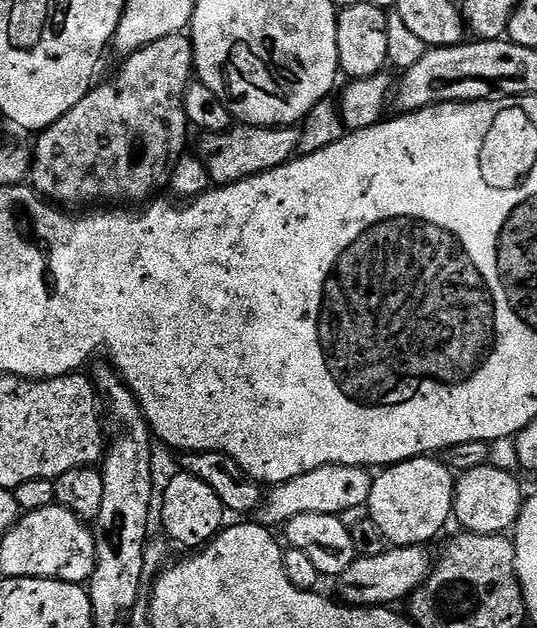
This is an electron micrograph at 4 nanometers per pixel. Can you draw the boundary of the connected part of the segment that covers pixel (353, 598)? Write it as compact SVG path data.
M425 544L387 548L384 555L376 555L372 559L358 557L348 571L344 571L336 579L339 602L351 607L390 607L393 601L405 602L410 594L426 580L432 568L432 553Z

